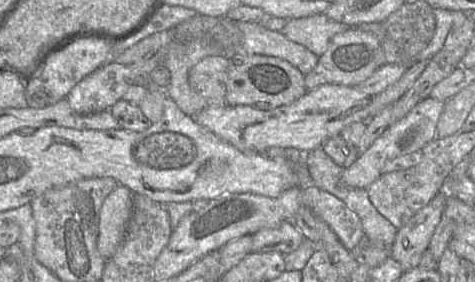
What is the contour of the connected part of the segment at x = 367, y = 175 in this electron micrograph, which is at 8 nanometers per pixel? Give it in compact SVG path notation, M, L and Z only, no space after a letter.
M424 98L417 103L404 117L392 123L369 147L360 154L357 160L342 172L343 183L352 188L367 189L383 174L384 165L398 156L421 151L436 137L436 126L443 111L445 102Z

